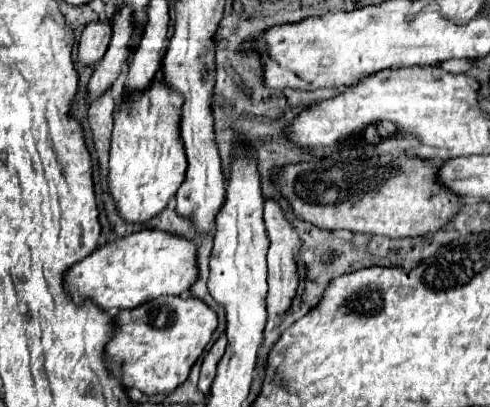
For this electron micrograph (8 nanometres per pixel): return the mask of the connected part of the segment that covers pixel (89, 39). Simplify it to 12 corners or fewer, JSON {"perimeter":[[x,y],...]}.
{"perimeter":[[91,21],[79,41],[79,63],[93,65],[109,47],[109,21]]}

